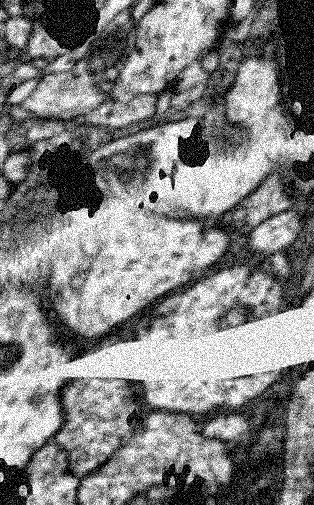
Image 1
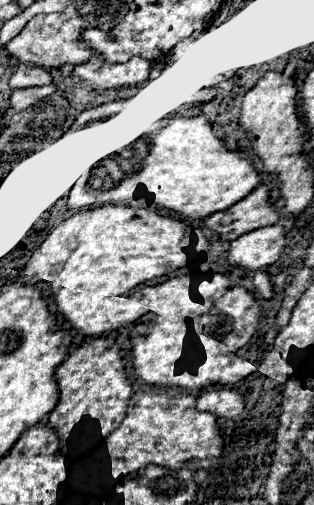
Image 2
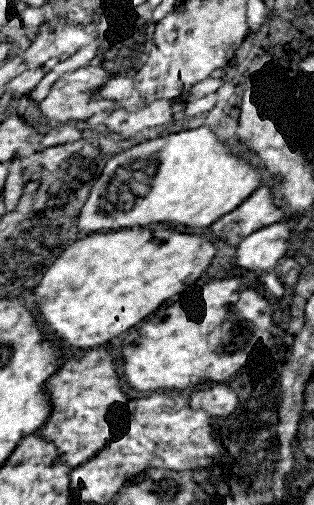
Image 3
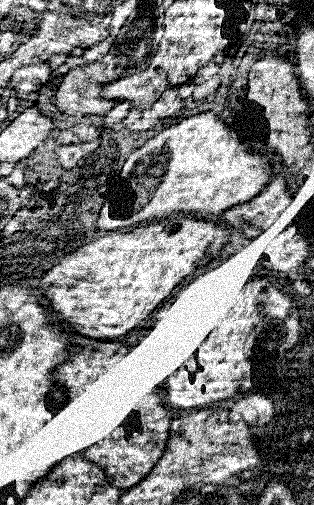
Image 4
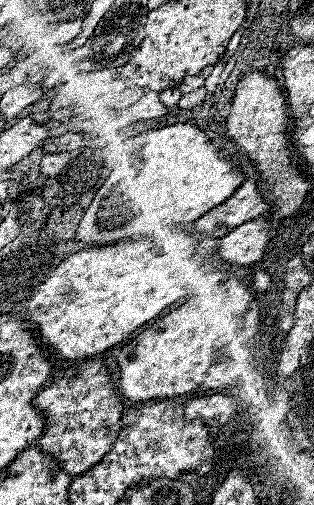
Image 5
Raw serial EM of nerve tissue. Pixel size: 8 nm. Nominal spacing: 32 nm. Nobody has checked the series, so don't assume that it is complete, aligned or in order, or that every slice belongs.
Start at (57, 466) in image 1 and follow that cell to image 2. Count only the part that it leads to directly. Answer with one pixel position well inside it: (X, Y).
(33, 475)

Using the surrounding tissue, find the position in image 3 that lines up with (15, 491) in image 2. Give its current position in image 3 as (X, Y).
(18, 502)

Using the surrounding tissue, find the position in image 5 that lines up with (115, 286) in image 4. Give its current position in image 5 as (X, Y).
(97, 299)

